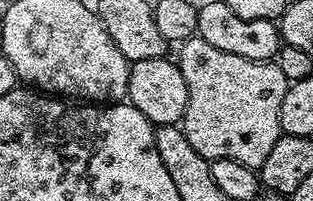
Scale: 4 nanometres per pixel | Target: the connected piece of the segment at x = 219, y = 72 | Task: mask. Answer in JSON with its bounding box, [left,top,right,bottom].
[178,36,289,168]

